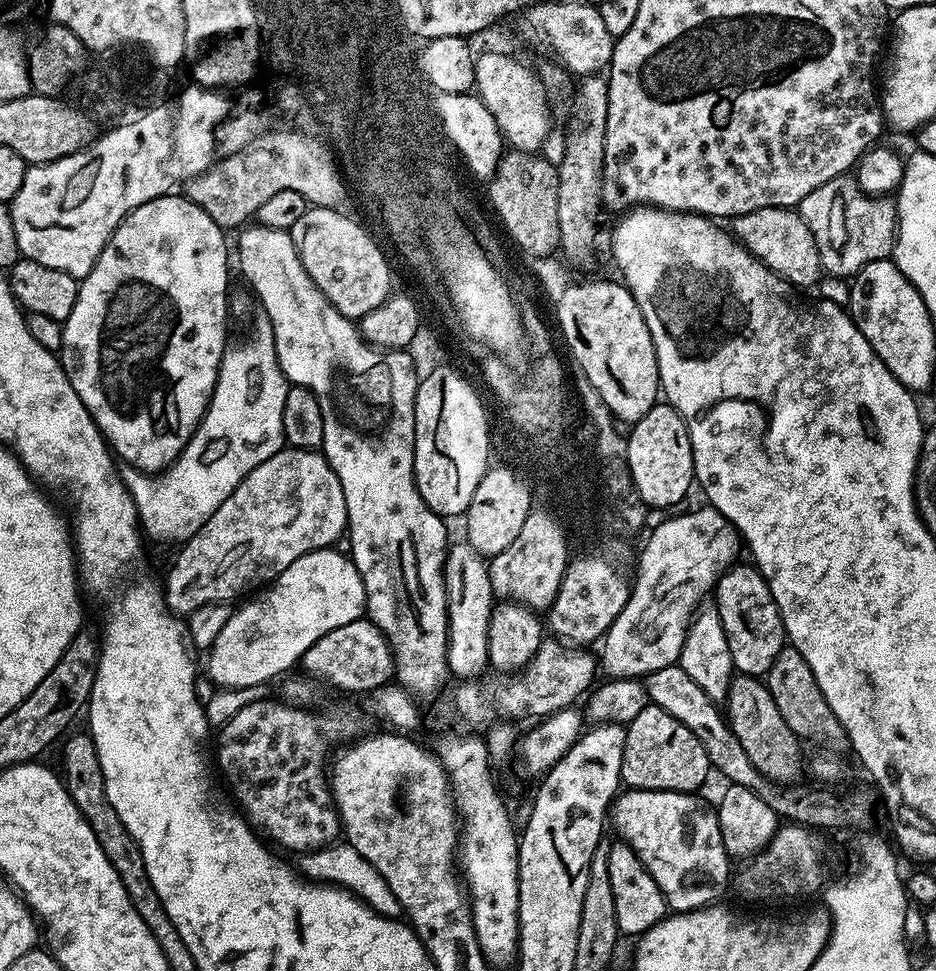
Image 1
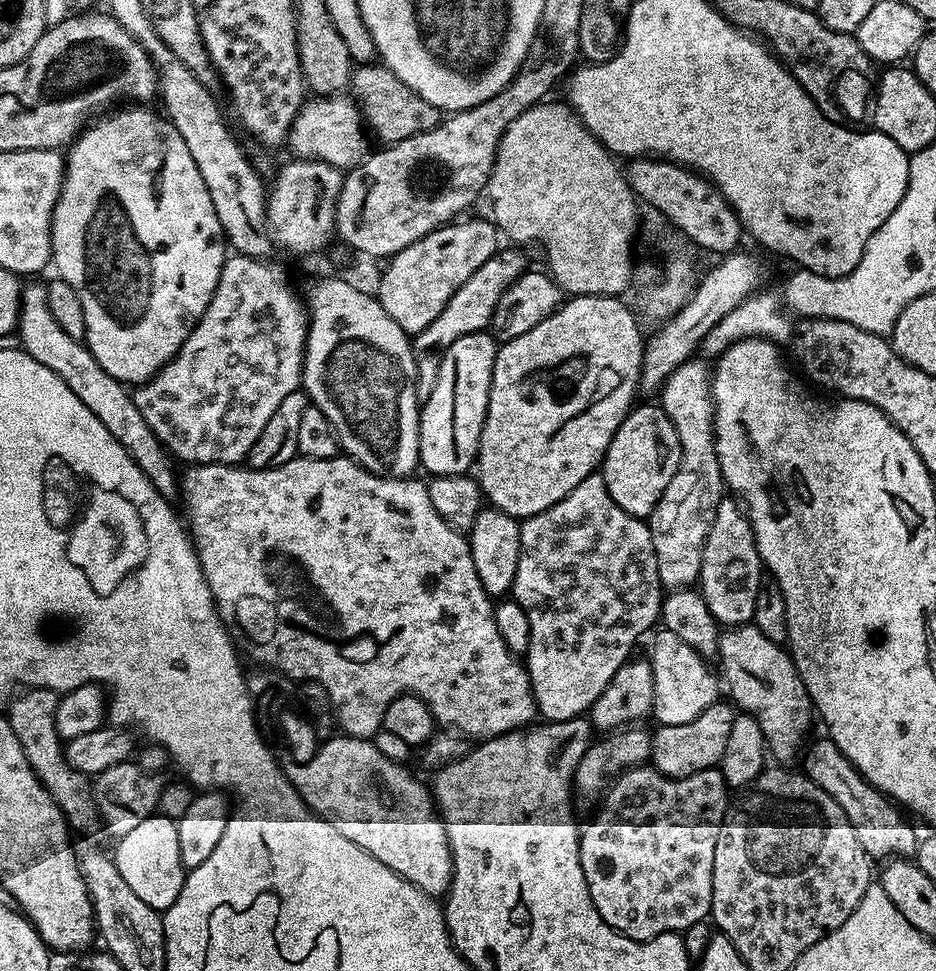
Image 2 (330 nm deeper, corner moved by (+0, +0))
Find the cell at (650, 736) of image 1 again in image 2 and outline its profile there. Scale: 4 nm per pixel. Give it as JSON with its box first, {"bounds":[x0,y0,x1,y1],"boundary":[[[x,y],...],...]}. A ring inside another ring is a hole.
{"bounds":[651,702,737,778],"boundary":[[[717,702],[711,704],[698,718],[690,722],[682,722],[678,726],[661,724],[652,732],[651,767],[659,770],[664,776],[686,778],[690,774],[698,774],[707,768],[715,768],[720,763],[726,750],[726,742],[730,735],[730,726],[737,713],[731,703]]]}

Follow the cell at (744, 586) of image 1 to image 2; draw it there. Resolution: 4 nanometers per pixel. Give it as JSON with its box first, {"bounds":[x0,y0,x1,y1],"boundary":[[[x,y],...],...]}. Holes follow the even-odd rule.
{"bounds":[698,498,762,626],"boundary":[[[721,498],[702,550],[698,581],[698,591],[717,624],[735,626],[752,623],[754,598],[758,598],[762,583],[760,572],[762,576],[758,546],[754,542],[754,530],[748,521],[747,512],[735,499]]]}

